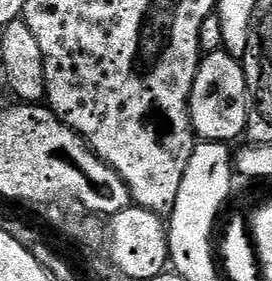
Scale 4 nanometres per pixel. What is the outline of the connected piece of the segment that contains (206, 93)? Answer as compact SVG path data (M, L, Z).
M224 49L206 54L197 65L195 84L189 97L189 118L193 122L194 135L203 142L233 144L246 133L249 124L249 89L245 79L245 67L238 59L226 54Z

